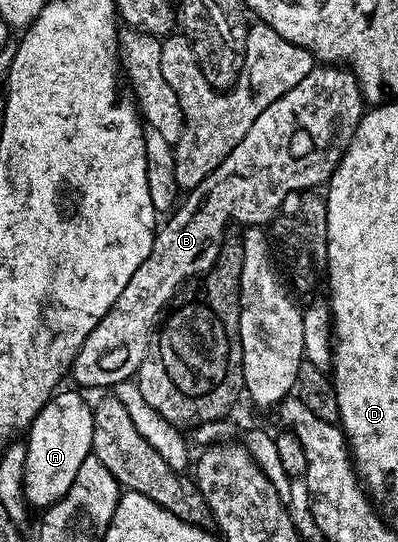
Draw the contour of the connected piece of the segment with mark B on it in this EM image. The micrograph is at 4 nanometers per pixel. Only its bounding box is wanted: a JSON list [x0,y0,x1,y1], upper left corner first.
[70,64,365,388]

